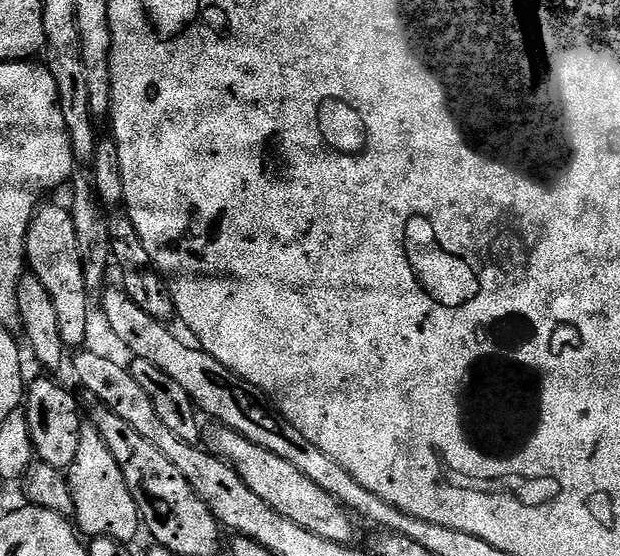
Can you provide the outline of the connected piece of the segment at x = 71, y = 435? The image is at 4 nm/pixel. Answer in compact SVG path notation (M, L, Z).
M37 378L28 383L27 393L23 399L25 419L31 428L31 440L36 457L40 461L51 464L56 470L68 471L69 465L75 460L75 451L79 449L79 432L83 425L83 410L77 407L77 398L69 390L64 390L57 382L49 378Z

